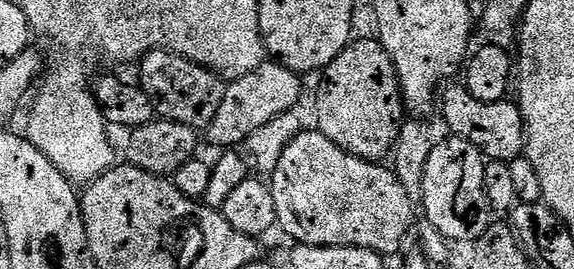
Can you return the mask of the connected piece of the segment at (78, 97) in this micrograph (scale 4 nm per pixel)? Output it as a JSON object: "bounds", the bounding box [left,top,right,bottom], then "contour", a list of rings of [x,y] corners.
{"bounds":[24,64,115,186],"contour":[[[58,64],[49,72],[50,69],[41,81],[42,93],[33,97],[34,109],[30,112],[30,125],[24,129],[24,135],[54,163],[56,170],[60,170],[70,179],[71,184],[85,186],[103,176],[109,168],[115,167],[114,148],[110,145],[111,129],[108,127],[103,108],[94,96],[92,80],[86,77],[86,72],[80,65]]]}

